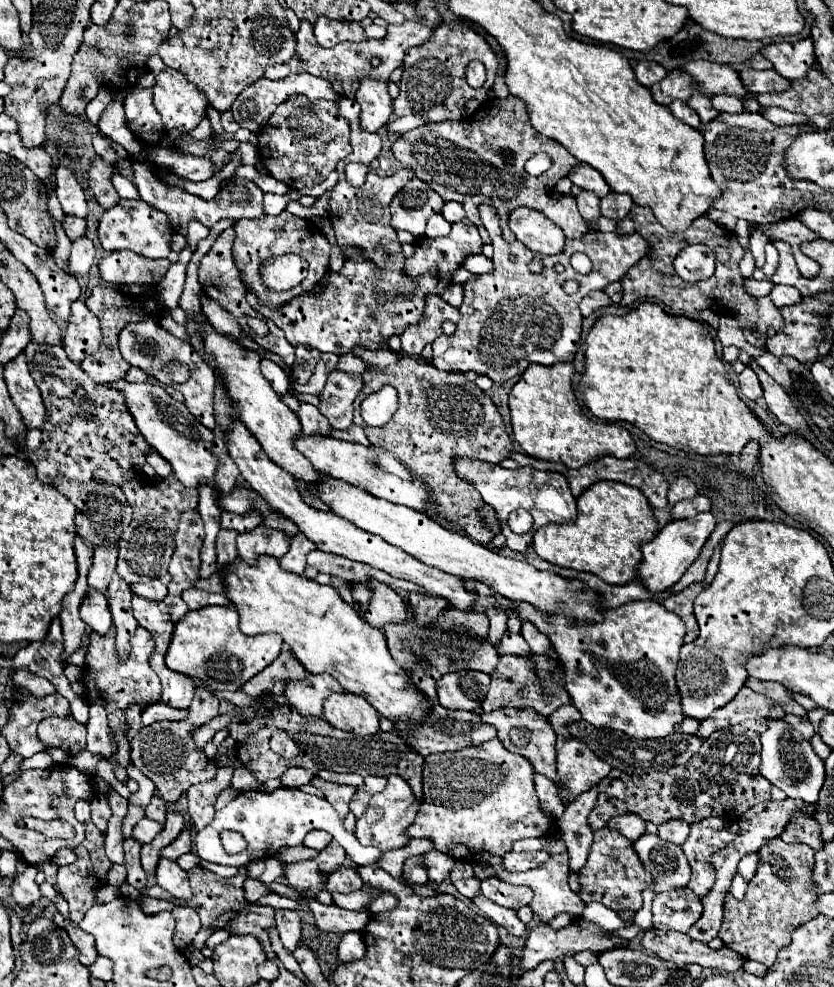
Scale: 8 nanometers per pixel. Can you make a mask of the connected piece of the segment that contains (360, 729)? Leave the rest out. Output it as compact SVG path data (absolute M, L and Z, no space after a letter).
M335 693L323 703L325 719L331 727L355 735L373 735L379 731L379 717L373 705L353 693Z

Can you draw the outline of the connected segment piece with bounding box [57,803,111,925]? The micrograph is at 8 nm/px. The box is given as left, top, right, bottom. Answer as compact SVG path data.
M77 803L75 805L75 817L85 827L85 839L77 849L77 863L59 867L57 871L57 891L61 891L61 897L69 903L69 921L73 925L79 925L83 919L83 913L95 903L97 891L107 883L107 871L111 869L111 861L105 855L103 849L103 833L91 823L91 805L89 803Z

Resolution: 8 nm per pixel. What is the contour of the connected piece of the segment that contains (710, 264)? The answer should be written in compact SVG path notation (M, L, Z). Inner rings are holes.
M689 245L685 251L691 251L691 255L679 253L675 257L675 273L689 283L709 279L715 271L715 253L707 245Z

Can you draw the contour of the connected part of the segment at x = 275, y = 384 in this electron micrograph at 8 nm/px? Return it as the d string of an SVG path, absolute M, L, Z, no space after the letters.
M261 359L261 373L271 383L271 387L275 389L277 395L285 395L287 393L287 389L289 389L289 377L285 375L285 371L277 363L273 363L269 359Z

